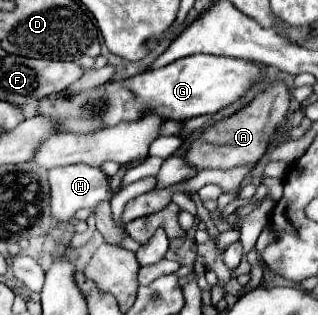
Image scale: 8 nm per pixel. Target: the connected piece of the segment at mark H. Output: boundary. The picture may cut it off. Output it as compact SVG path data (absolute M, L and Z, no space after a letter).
M75 163L49 171L51 211L57 221L71 221L77 209L93 209L103 197L113 197L99 167Z

